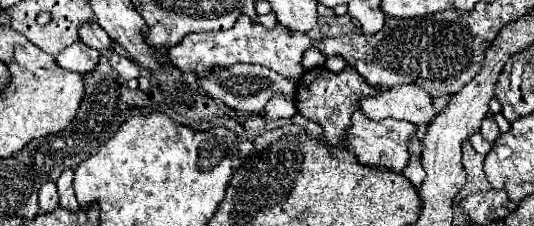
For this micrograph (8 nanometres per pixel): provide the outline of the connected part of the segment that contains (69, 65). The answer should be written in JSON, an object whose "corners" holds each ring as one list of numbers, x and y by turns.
{"corners":[[78,41,78,43,66,47,64,51,60,51,56,61,66,71,76,71,76,73,86,75,86,73,92,73,96,69,98,57,100,57,100,51]]}

